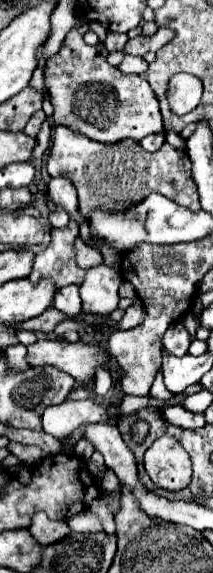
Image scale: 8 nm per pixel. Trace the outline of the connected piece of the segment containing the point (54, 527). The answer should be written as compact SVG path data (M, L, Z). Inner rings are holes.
M36 512L32 518L32 526L30 532L34 534L34 538L42 544L42 546L50 546L56 544L58 540L70 536L70 526L66 522L58 522L58 520L50 520L46 516L46 512Z

